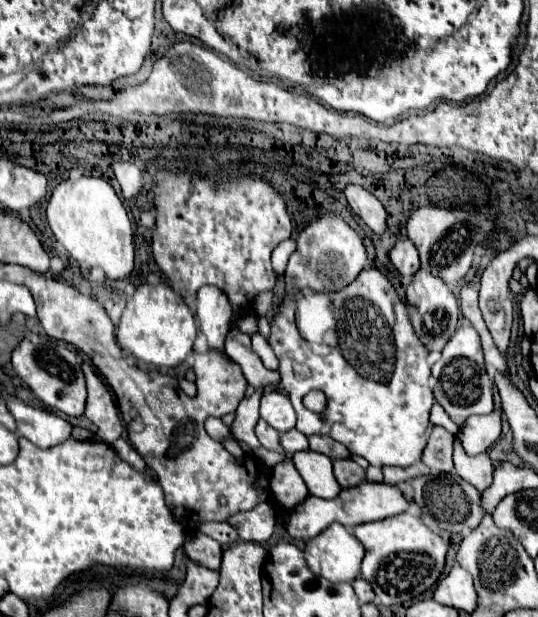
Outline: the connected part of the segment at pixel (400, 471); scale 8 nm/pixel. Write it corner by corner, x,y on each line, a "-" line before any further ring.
416,463
416,465
410,465
410,467
382,467
382,473
384,473
384,483
388,485
398,485
402,481
408,481
416,475
422,475
426,473
426,467
422,463

